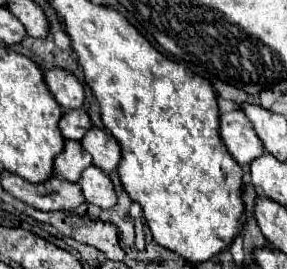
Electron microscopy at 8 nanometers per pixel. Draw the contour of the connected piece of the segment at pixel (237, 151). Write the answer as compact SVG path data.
M241 110L221 114L219 136L239 166L251 164L265 150L261 140L253 132L249 120L245 118L245 114L241 114Z

